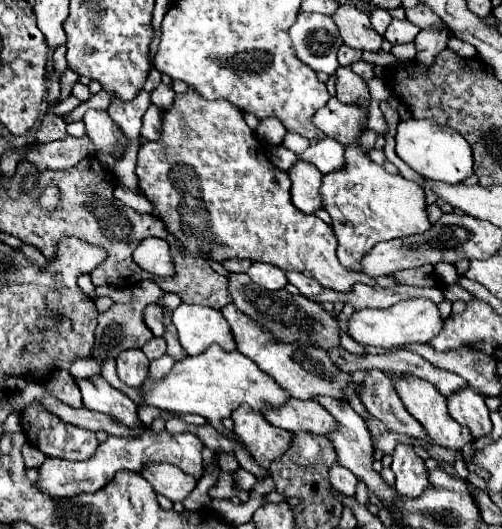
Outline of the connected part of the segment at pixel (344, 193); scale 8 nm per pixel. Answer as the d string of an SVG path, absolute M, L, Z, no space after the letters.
M360 140L348 142L344 166L322 178L322 202L332 216L334 234L338 238L338 260L348 270L358 270L362 256L370 252L374 244L430 228L422 186L400 174L388 174L370 158Z

